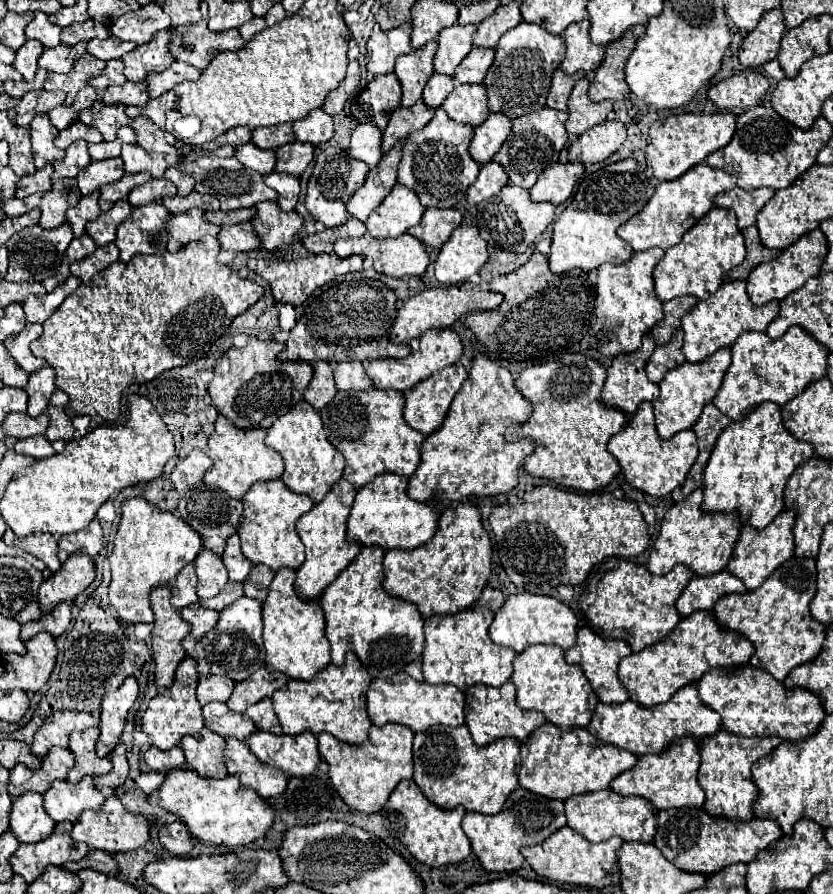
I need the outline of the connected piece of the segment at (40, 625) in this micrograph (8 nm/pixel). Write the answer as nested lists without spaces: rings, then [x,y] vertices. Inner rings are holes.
[[[59,604],[53,608],[51,614],[41,616],[35,622],[27,622],[21,626],[21,640],[29,640],[37,632],[49,632],[53,636],[61,636],[71,620],[71,608],[67,604]]]

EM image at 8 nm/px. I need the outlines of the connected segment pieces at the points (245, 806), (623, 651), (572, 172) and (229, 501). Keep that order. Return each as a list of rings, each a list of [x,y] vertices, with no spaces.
[[[189,768],[169,770],[163,786],[149,796],[149,802],[177,814],[199,842],[225,848],[247,846],[257,838],[263,838],[271,830],[275,820],[273,806],[257,792],[245,788],[239,778],[203,778]]]
[[[581,628],[577,632],[577,642],[575,646],[571,646],[565,652],[565,660],[571,664],[579,664],[583,674],[587,676],[589,684],[593,686],[595,694],[599,696],[601,702],[625,702],[629,698],[627,688],[623,686],[619,674],[617,674],[617,666],[621,662],[621,658],[625,658],[627,654],[631,654],[631,646],[625,640],[611,640],[611,638],[601,638],[599,634],[595,634],[591,628]]]
[[[567,162],[567,164],[553,164],[549,166],[535,182],[535,186],[529,190],[533,202],[551,202],[561,204],[567,198],[571,198],[575,184],[583,176],[583,164],[579,162]]]
[[[203,482],[203,484],[193,486],[189,492],[185,492],[185,496],[179,500],[179,512],[181,512],[181,518],[193,530],[197,530],[201,534],[203,548],[209,548],[221,556],[223,548],[225,548],[225,540],[237,532],[243,504],[241,504],[241,500],[227,496],[227,492],[223,492],[221,488],[215,488],[215,486],[209,486]]]

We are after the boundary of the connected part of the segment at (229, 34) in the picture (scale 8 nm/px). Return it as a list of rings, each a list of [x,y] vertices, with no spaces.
[[[201,2],[201,14],[203,18],[195,24],[185,26],[171,26],[169,34],[169,46],[167,50],[175,60],[183,60],[199,70],[207,68],[207,64],[213,60],[217,52],[223,50],[239,50],[245,40],[241,38],[239,30],[225,30],[225,32],[211,32],[207,28],[207,4]]]

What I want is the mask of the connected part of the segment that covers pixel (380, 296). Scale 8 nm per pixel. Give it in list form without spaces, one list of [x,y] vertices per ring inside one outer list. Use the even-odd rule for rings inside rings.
[[[337,280],[325,286],[307,300],[297,326],[291,330],[287,348],[279,360],[375,360],[375,358],[405,358],[411,354],[407,344],[393,344],[389,334],[397,316],[397,294],[381,280]]]

